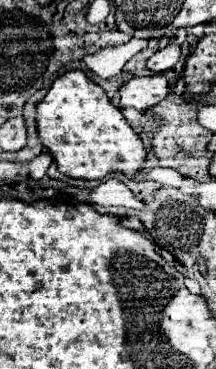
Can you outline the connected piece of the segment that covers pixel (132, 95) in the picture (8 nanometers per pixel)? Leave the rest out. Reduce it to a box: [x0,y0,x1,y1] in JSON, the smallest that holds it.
[117,75,169,111]

